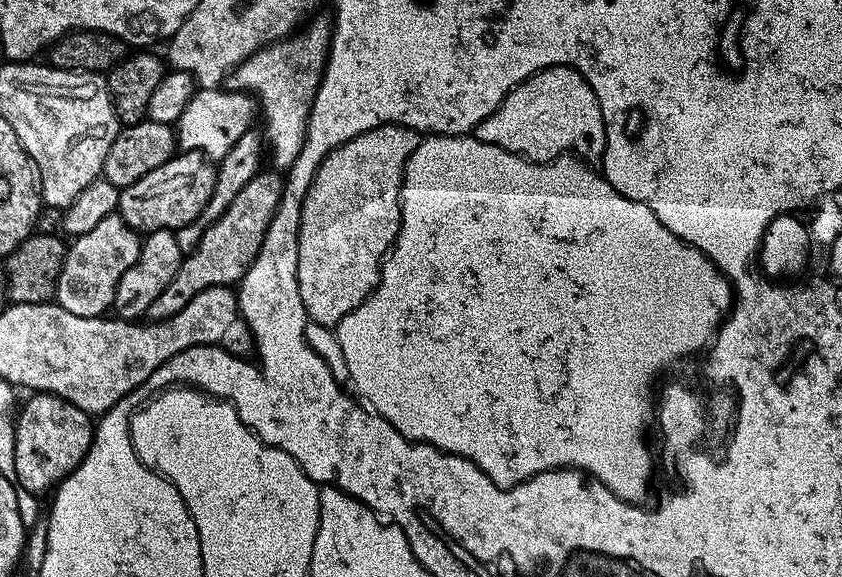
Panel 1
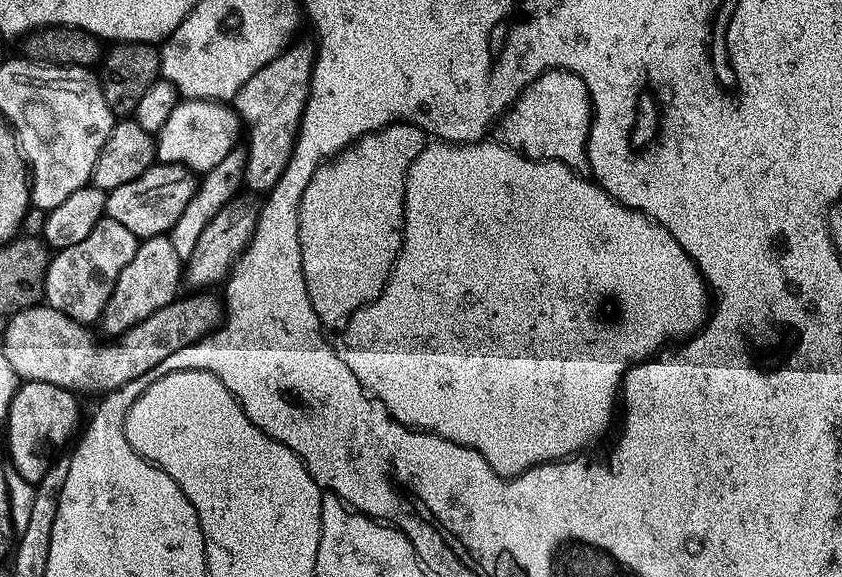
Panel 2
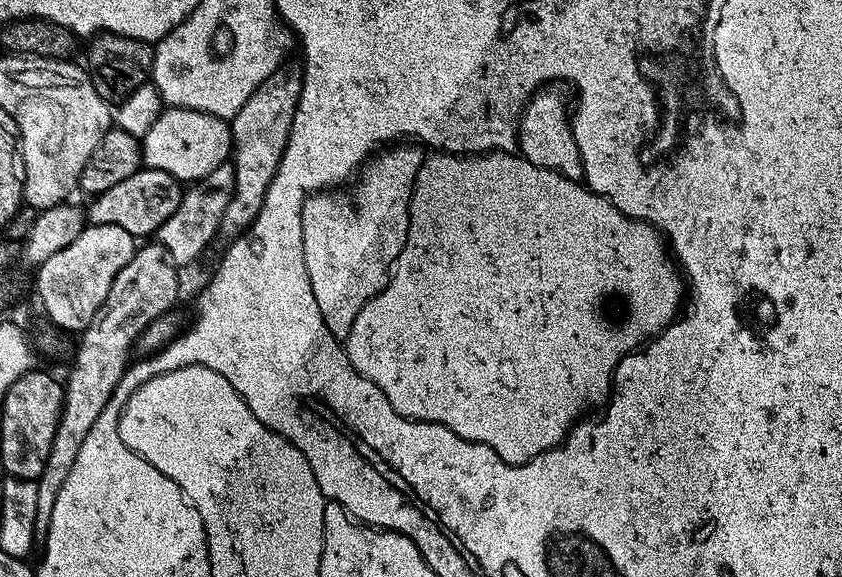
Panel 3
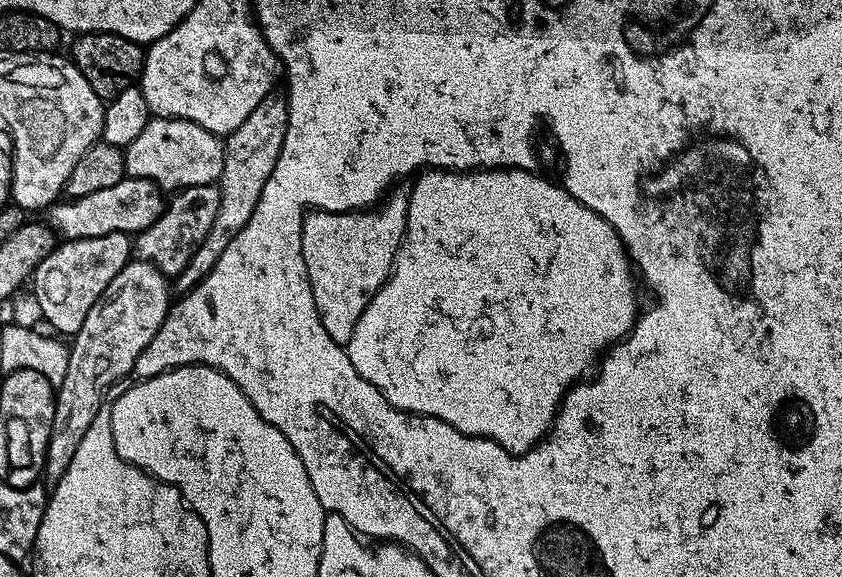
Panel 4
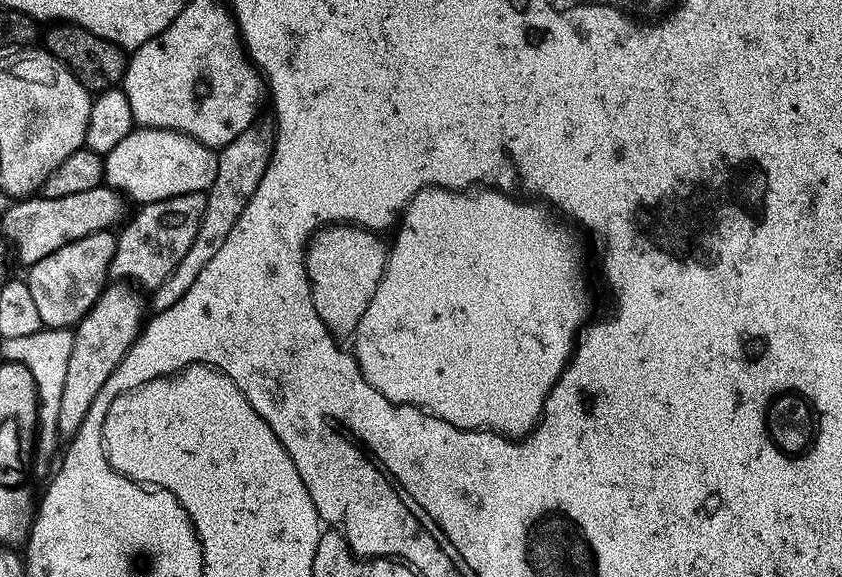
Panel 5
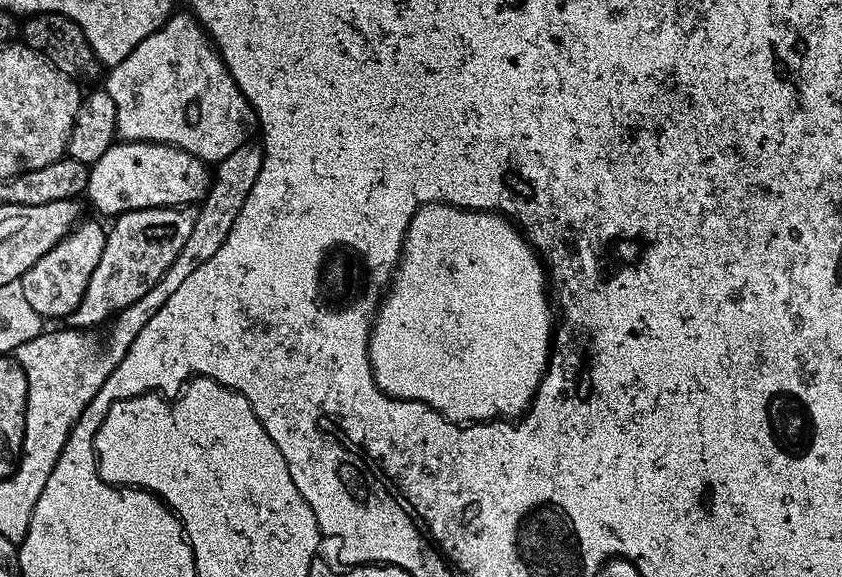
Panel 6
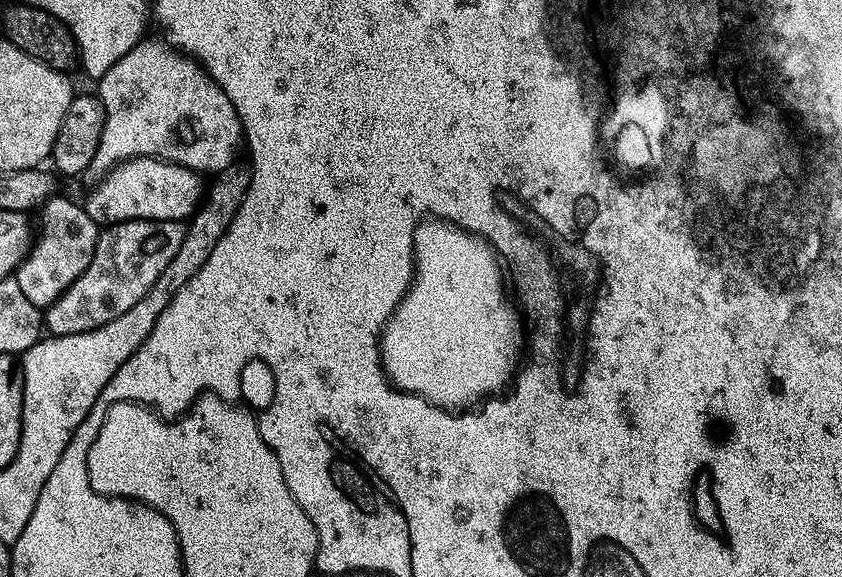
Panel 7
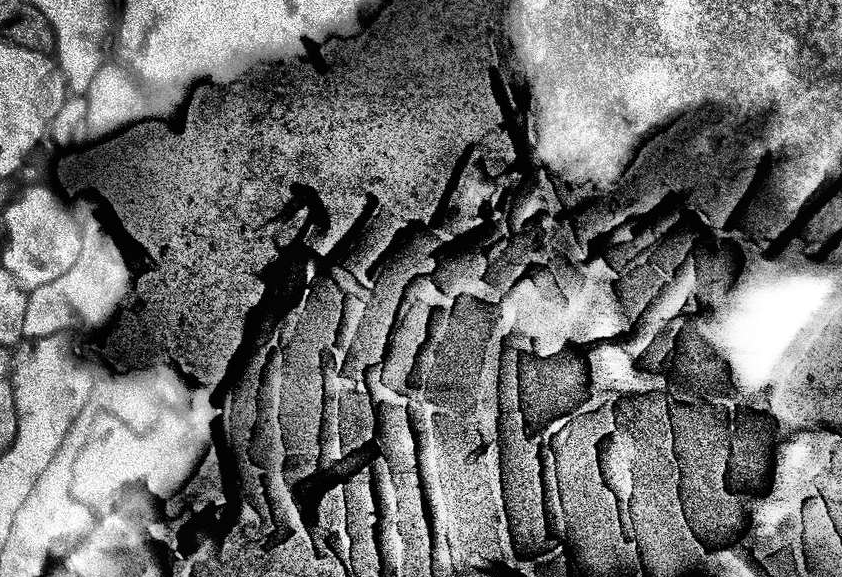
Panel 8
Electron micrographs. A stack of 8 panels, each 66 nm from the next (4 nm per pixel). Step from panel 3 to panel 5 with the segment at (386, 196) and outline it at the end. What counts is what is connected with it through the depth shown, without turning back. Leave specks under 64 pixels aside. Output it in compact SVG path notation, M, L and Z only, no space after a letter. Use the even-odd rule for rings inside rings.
M327 225L319 229L305 247L311 301L323 324L338 340L355 335L358 322L384 276L388 246L381 240L377 233L356 225Z

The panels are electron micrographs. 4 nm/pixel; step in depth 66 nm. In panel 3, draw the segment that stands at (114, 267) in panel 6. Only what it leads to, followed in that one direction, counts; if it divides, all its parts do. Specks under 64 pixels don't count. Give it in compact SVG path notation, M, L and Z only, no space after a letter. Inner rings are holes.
M224 163L210 174L206 174L201 180L189 183L183 189L178 210L162 222L158 233L158 243L164 250L165 256L172 261L173 265L192 264L204 252L204 247L218 236L218 229L222 222L222 214L232 197L234 174L231 163Z

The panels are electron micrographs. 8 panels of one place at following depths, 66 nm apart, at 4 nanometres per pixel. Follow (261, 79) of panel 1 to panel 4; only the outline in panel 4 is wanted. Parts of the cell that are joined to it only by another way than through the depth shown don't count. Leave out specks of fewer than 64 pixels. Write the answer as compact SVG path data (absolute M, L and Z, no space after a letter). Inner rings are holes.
M269 94L260 104L250 110L250 116L224 140L224 161L222 174L218 181L220 201L218 212L214 214L214 224L202 238L202 242L194 250L188 260L187 268L175 277L174 284L180 290L196 287L210 270L222 258L222 250L230 246L230 242L250 222L250 214L254 214L254 206L258 206L258 198L262 198L262 186L266 186L266 178L270 178L270 170L274 170L274 162L278 162L278 154L282 150L282 142L286 134L288 121L288 105L276 94Z

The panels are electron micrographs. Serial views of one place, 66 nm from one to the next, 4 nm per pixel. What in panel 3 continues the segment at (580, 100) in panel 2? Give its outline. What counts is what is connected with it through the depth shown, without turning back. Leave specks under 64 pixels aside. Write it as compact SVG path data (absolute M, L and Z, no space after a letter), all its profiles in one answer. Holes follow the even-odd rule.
M543 88L534 92L521 109L517 123L517 149L532 165L561 173L568 180L579 181L583 177L583 168L577 144L572 140L568 109L563 98L550 89Z

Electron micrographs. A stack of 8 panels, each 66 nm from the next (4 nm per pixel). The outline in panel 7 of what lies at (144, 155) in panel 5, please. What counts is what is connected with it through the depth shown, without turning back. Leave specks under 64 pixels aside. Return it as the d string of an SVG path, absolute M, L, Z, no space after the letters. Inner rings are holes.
M134 156L112 165L99 177L100 185L83 201L83 208L98 226L120 224L123 220L179 220L187 221L192 213L201 207L205 195L205 185L200 185L201 173L190 170L181 164L172 164L154 156Z

